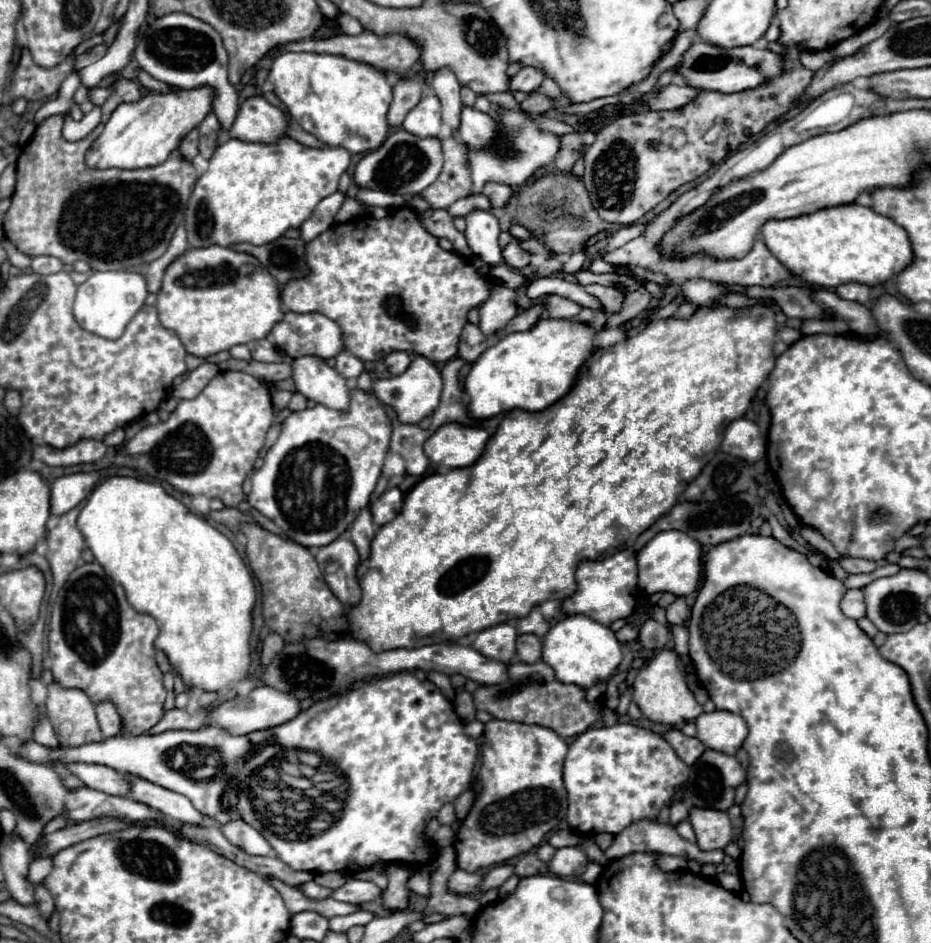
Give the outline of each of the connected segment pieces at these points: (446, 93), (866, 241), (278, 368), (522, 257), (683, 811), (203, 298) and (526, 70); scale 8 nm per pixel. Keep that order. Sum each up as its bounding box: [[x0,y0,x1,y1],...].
[[430,71,462,135],[760,203,912,289],[218,359,292,383],[502,239,532,269],[669,801,689,825],[156,245,284,357],[508,67,544,93]]

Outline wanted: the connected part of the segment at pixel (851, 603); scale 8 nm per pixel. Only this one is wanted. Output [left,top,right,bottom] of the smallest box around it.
[840,589,866,619]

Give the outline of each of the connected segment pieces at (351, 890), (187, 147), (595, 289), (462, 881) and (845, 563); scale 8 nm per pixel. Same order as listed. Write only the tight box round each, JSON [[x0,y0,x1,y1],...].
[[332,877,380,903],[178,129,198,161],[586,285,624,311],[448,869,480,895],[838,555,878,573]]

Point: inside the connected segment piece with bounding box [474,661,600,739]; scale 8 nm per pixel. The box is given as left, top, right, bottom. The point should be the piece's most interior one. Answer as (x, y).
(531, 693)

